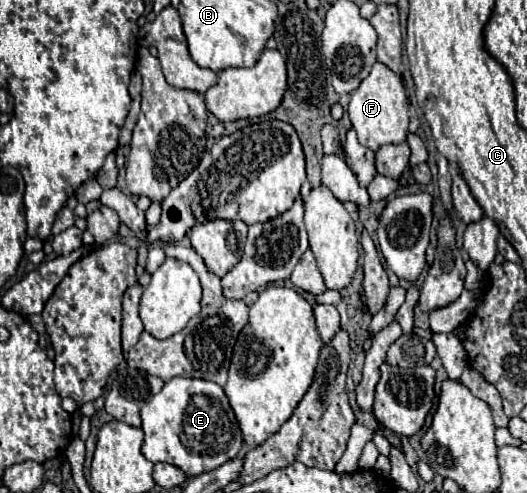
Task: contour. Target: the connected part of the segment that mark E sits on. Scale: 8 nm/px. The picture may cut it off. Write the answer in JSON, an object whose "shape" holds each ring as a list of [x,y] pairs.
{"shape":[[[169,379],[163,389],[145,403],[141,419],[145,431],[145,443],[141,447],[143,455],[151,463],[171,463],[187,477],[217,469],[235,459],[243,447],[243,433],[225,391],[217,383],[205,379]]]}

